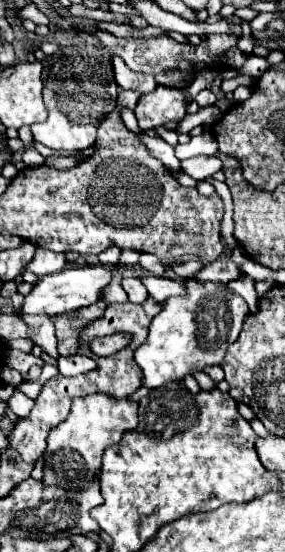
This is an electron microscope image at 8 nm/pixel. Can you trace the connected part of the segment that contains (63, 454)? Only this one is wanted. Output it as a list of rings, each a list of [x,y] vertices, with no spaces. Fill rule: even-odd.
[[[101,392],[75,398],[69,416],[47,436],[47,450],[43,454],[43,484],[61,486],[65,490],[85,488],[91,476],[101,468],[105,448],[117,444],[127,430],[133,430],[137,426],[137,406],[139,404],[129,398],[113,398]]]

